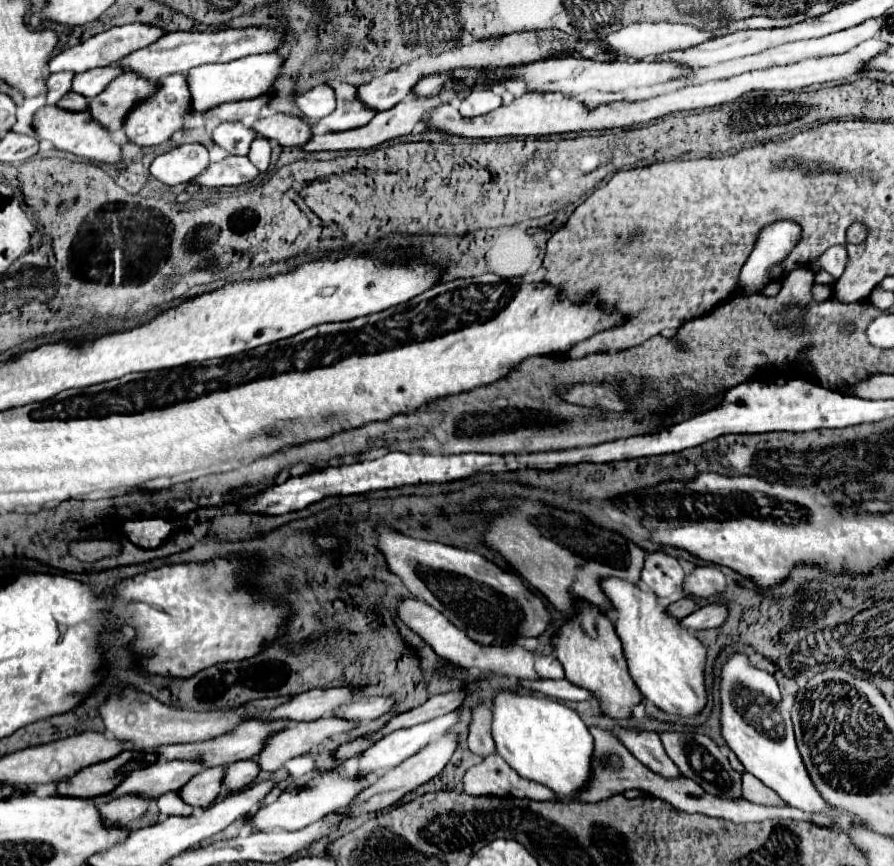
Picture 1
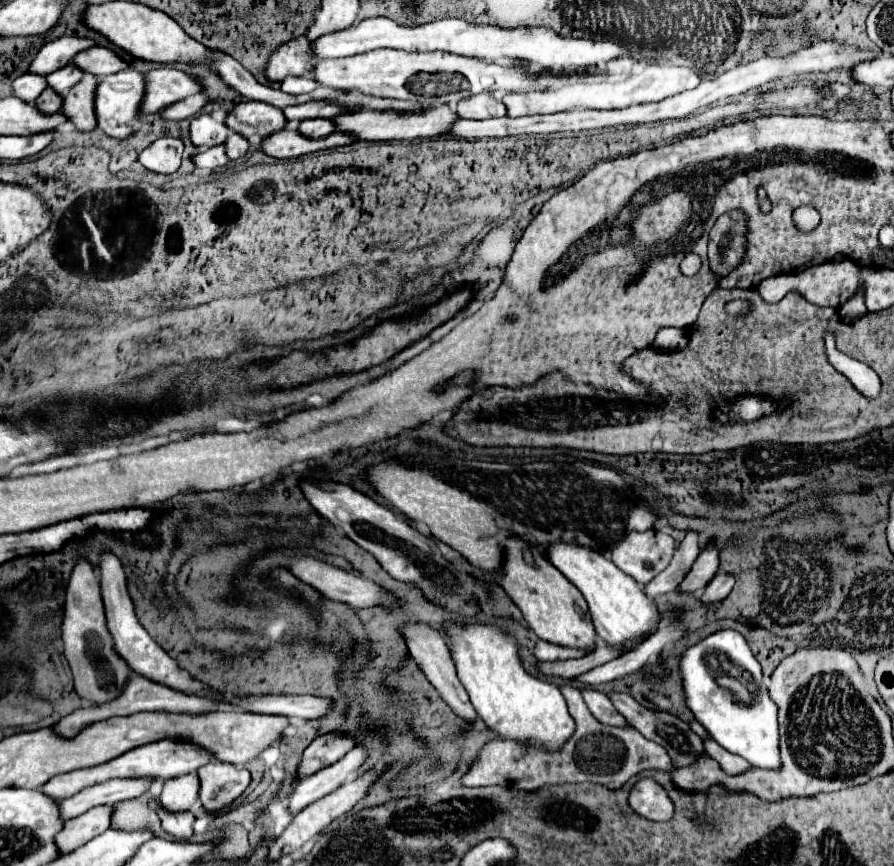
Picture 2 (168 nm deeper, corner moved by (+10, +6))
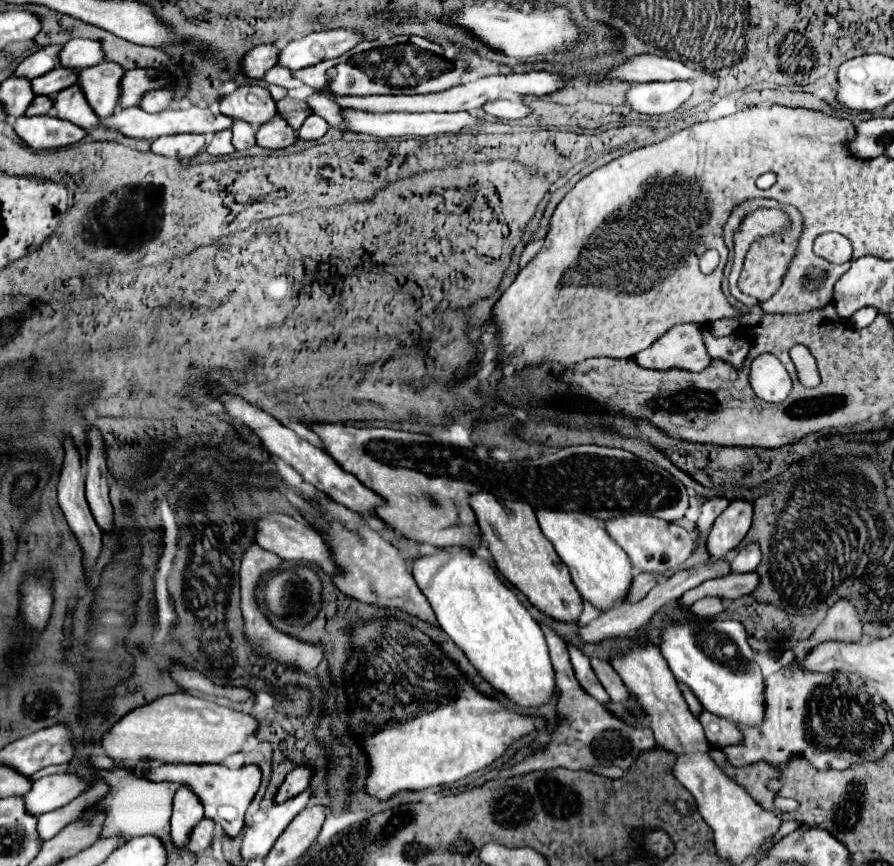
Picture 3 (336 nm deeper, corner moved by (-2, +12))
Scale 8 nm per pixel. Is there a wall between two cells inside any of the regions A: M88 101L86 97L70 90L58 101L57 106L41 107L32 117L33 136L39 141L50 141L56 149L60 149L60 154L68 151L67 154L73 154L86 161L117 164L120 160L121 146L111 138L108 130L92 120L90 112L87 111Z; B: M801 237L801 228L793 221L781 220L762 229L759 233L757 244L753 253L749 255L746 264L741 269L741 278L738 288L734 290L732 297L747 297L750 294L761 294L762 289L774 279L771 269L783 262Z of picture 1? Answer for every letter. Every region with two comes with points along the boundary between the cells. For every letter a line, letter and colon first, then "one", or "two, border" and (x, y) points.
A: two, border (56, 106), (70, 111), (86, 110)
B: one

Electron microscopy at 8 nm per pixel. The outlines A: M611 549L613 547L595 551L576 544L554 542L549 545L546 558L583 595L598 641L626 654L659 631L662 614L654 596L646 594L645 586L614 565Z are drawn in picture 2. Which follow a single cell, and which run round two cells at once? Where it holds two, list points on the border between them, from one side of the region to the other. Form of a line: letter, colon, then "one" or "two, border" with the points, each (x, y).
A: one

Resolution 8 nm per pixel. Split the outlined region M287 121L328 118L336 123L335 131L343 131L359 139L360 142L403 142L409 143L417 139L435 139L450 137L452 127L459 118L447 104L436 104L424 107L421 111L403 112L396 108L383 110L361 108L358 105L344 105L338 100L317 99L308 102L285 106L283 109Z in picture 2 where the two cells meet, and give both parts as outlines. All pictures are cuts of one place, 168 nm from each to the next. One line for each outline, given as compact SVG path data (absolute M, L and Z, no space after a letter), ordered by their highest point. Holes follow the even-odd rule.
M327 99L309 100L302 104L285 106L283 109L285 119L289 122L293 119L328 118L331 120L333 116L357 113L357 111L361 111L361 106L344 105L338 100Z
M436 104L424 107L421 111L403 112L396 108L383 110L361 108L361 111L352 114L333 116L331 120L336 123L335 131L343 131L359 139L360 142L403 142L409 143L417 139L435 139L437 137L450 137L452 127L459 118L447 104Z

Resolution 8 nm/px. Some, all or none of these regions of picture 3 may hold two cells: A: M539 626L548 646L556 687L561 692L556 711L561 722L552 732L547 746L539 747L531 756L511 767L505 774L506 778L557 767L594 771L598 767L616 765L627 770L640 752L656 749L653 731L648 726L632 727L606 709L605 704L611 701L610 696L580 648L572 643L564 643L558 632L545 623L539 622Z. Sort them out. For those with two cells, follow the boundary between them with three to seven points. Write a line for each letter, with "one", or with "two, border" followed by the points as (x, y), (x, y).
A: two, border (567, 644), (566, 649), (569, 663), (577, 682), (589, 694), (604, 704)

